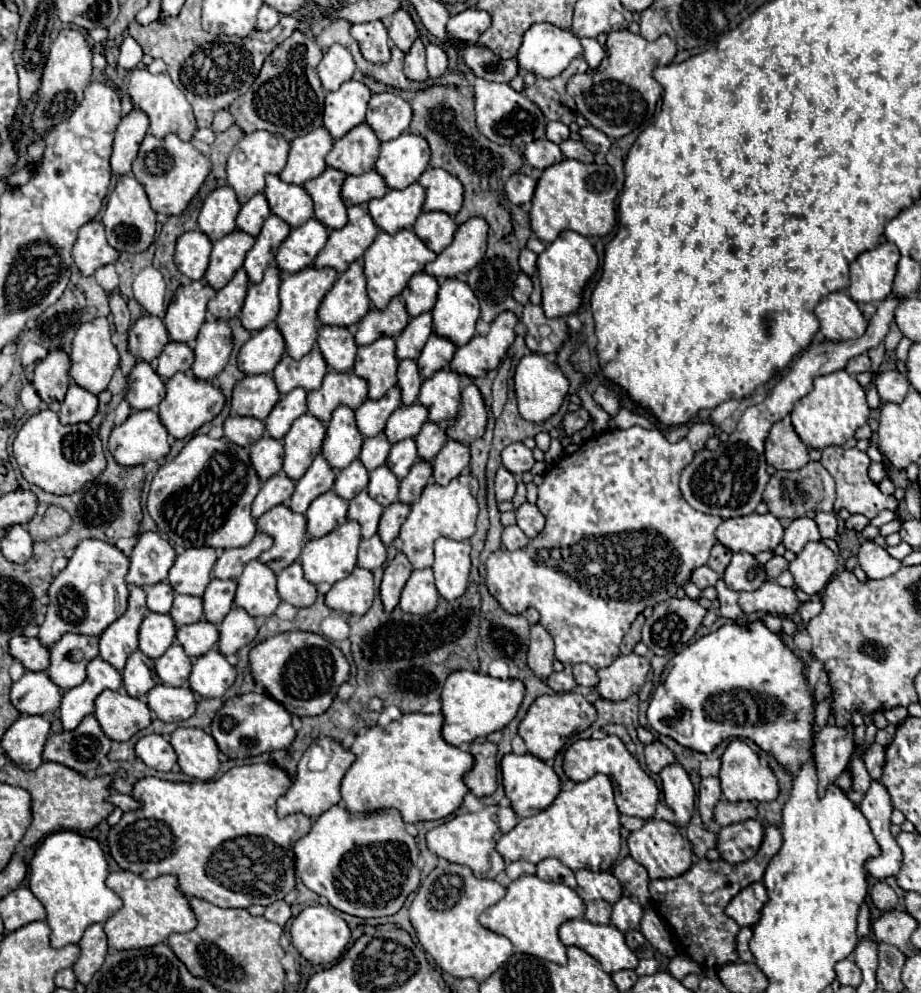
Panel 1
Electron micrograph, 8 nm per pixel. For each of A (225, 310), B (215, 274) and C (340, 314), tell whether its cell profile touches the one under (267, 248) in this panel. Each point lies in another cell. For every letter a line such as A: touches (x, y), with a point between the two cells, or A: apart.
A: touches (247, 275)
B: touches (246, 253)
C: apart

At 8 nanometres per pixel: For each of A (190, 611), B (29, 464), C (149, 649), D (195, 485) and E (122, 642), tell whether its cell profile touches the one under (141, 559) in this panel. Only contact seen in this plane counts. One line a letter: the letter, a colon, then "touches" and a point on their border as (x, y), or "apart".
A: apart
B: apart
C: apart
D: touches (165, 538)
E: touches (136, 586)

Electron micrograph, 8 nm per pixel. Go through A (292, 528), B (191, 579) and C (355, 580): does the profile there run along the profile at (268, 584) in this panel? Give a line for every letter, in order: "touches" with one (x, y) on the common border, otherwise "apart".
A: touches (267, 566)
B: apart
C: apart

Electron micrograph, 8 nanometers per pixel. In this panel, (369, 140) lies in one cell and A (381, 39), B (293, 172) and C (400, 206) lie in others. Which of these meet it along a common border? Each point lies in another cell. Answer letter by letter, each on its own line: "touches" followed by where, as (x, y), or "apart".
A: apart
B: touches (327, 154)
C: apart

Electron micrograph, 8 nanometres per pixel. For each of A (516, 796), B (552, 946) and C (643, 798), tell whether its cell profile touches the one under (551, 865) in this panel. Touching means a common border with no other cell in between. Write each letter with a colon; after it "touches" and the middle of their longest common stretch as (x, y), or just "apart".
A: apart
B: touches (554, 881)
C: apart

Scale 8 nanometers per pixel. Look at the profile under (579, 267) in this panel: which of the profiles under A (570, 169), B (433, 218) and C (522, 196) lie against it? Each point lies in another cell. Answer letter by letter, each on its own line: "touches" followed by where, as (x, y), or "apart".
A: touches (573, 231)
B: apart
C: apart

